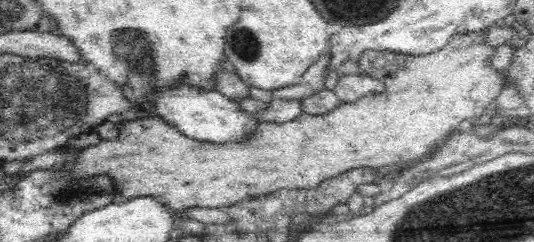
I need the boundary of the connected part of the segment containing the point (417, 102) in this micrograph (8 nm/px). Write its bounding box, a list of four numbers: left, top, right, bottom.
[52,30,506,212]

